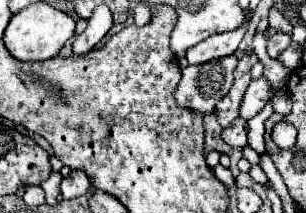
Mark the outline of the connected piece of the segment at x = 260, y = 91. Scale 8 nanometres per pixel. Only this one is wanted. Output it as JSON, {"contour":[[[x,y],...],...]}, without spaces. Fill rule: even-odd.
{"contour":[[[261,76],[259,80],[253,80],[243,96],[241,108],[239,108],[239,118],[243,120],[251,120],[269,100],[269,84],[267,80]]]}

